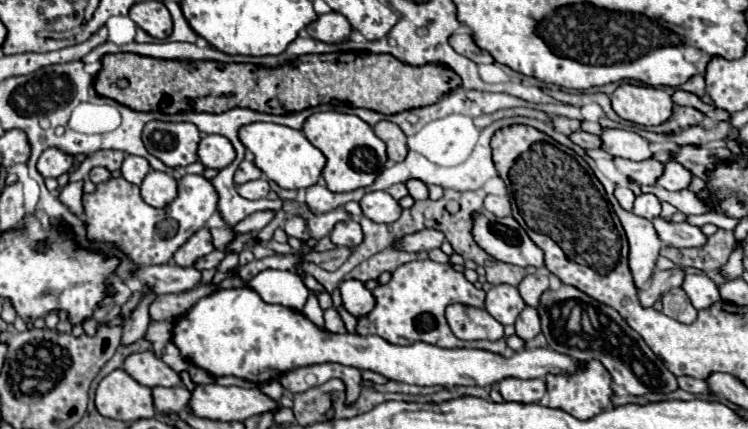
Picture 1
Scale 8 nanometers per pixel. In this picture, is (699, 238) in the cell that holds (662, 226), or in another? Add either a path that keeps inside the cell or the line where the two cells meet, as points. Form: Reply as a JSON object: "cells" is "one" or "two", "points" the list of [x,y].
{"cells":"one","points":[[683,242]]}

